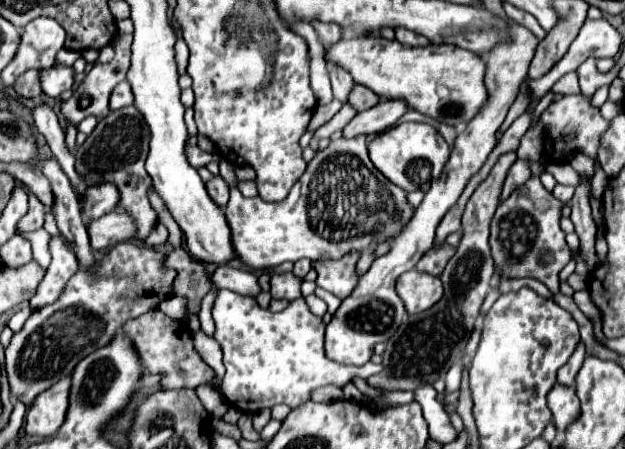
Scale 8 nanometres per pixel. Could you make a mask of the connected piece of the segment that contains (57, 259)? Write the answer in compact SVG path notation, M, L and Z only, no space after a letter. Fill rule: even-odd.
M53 237L51 241L51 265L47 269L45 279L41 281L41 287L37 289L35 297L31 299L31 307L43 307L51 301L55 301L59 297L59 293L63 291L65 283L69 281L71 275L77 273L79 263L73 255L73 251L65 245L63 237Z

